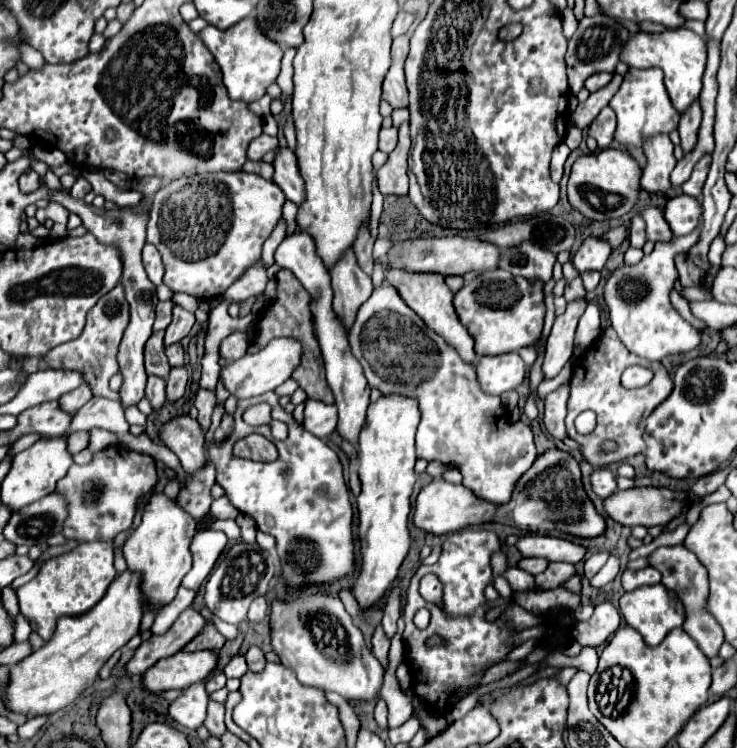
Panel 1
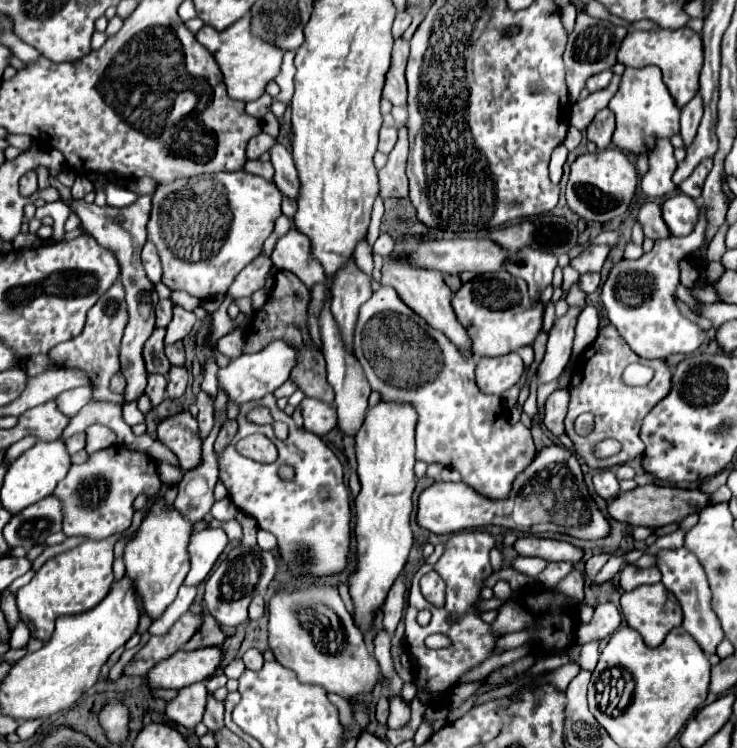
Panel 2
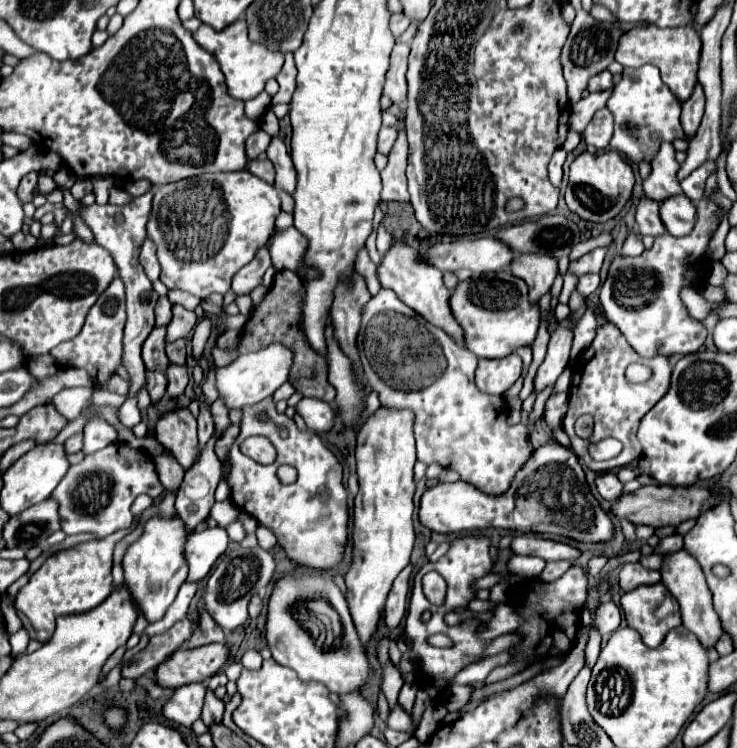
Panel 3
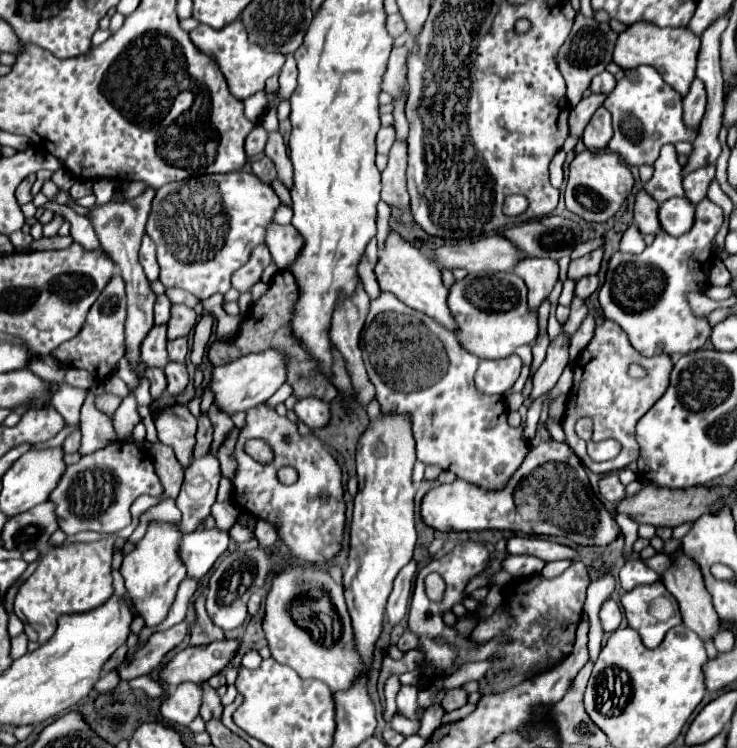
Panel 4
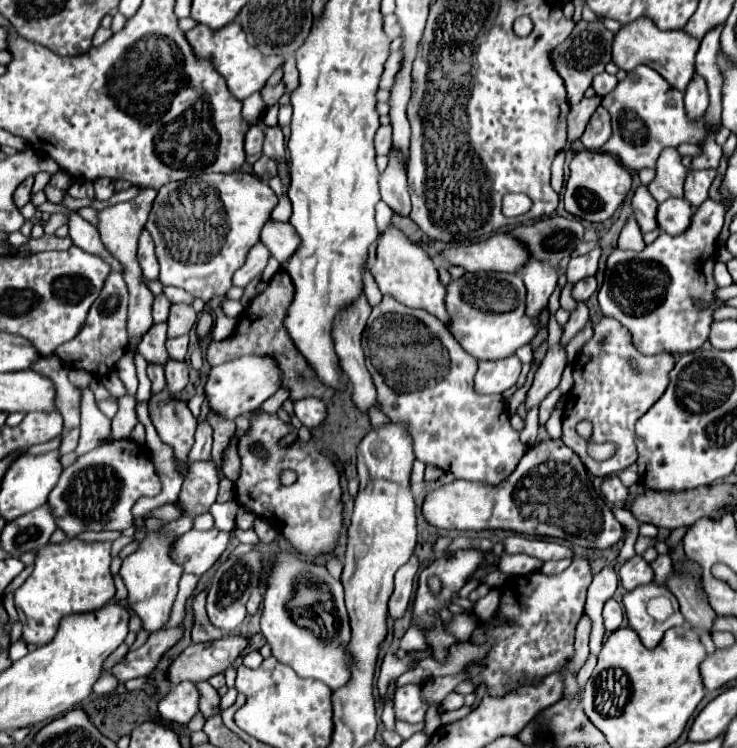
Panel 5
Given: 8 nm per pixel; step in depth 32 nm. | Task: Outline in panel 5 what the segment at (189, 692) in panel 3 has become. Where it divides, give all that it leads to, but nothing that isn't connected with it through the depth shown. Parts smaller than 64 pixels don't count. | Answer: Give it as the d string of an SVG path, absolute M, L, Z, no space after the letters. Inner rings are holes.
M180 682L160 702L158 712L168 722L186 724L198 712L198 690L192 682Z

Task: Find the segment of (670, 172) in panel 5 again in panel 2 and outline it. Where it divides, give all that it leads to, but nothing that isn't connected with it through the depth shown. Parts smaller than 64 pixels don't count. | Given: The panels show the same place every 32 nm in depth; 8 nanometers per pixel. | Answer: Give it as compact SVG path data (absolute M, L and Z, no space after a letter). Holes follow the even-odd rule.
M660 140L656 148L648 154L650 170L642 178L642 190L648 198L664 198L678 192L678 186L672 180L678 162L674 158L674 148L670 140Z

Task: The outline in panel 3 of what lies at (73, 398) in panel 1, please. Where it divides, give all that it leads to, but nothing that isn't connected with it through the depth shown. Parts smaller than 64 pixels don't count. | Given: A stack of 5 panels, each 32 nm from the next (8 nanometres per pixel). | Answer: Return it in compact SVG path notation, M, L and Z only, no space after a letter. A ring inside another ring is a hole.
M64 388L56 394L56 398L52 398L52 404L68 422L72 422L80 416L90 396L92 396L92 388Z

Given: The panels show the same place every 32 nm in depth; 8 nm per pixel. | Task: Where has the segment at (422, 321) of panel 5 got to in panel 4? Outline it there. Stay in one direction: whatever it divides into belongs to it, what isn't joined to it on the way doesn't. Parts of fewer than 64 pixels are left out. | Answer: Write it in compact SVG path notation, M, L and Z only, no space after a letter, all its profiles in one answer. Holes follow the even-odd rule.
M384 292L378 300L370 302L360 346L370 382L376 388L376 400L380 398L378 402L382 412L410 418L412 434L416 440L416 456L420 462L436 464L442 470L448 468L458 478L488 490L500 490L504 482L508 482L508 478L516 472L528 454L528 444L522 440L522 428L512 428L508 424L504 398L486 396L476 390L474 372L478 368L478 358L460 346L454 332L446 330L424 312L408 308L396 296Z

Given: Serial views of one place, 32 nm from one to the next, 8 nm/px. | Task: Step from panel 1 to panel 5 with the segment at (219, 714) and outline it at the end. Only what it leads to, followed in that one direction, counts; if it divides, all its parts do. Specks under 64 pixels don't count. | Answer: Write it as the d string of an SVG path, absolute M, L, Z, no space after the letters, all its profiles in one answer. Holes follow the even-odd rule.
M196 682L196 688L200 692L200 712L204 714L204 718L218 714L220 694L216 692L216 688L212 688L208 682Z

